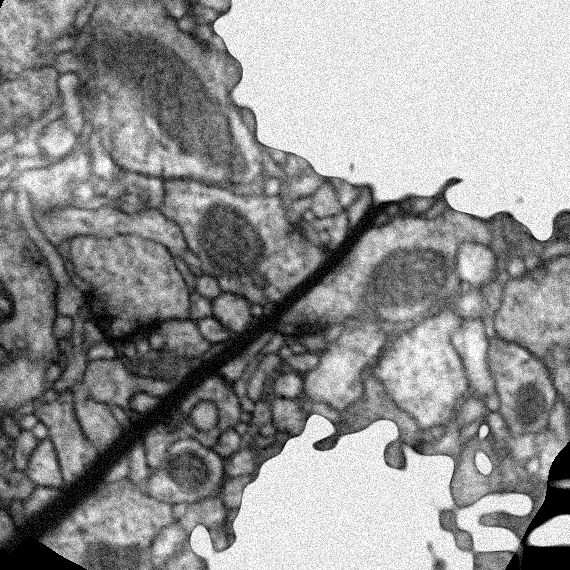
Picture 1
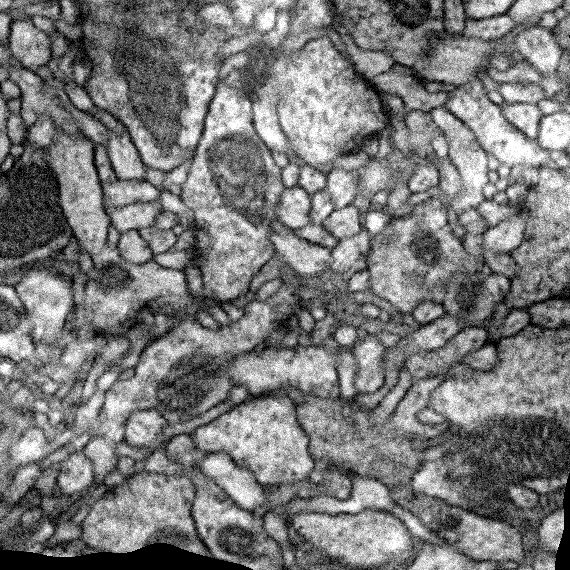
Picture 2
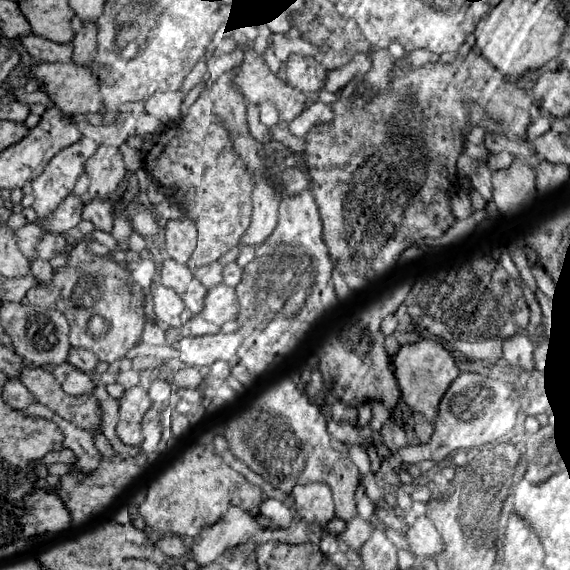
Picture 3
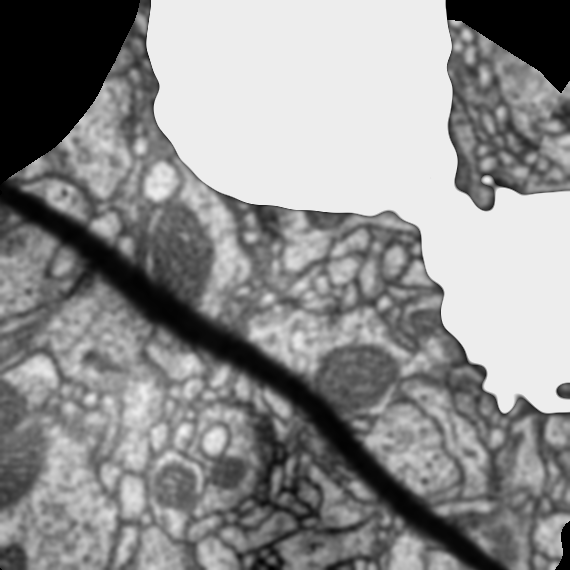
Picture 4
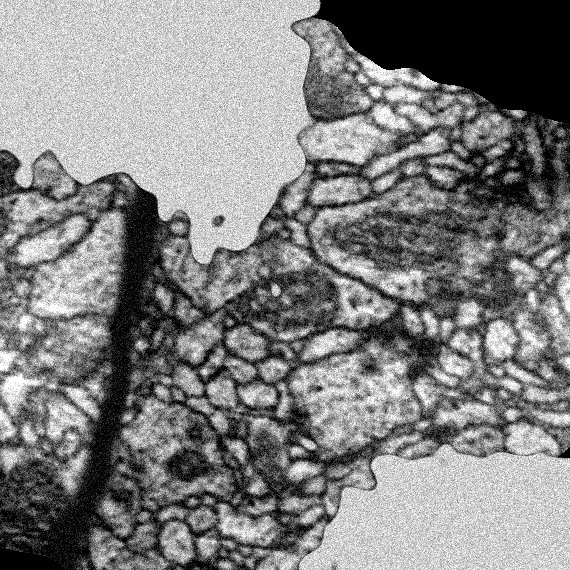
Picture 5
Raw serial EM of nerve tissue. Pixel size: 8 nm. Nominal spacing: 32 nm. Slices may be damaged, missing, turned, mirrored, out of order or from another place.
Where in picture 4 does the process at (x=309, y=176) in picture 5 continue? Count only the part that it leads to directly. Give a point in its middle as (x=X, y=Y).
(x=393, y=259)

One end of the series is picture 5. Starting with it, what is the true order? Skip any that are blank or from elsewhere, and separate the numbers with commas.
5, 2, 3, 1, 4

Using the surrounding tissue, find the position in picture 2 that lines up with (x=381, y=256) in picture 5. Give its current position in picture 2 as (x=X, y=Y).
(x=176, y=103)

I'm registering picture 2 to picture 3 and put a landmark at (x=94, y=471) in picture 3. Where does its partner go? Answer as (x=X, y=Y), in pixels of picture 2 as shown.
(x=399, y=425)

